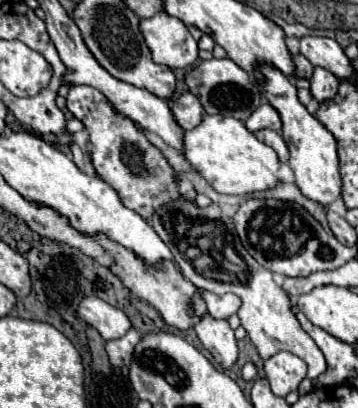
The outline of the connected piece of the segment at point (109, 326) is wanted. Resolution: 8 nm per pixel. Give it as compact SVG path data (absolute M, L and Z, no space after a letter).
M96 295L84 297L78 303L78 317L88 325L92 325L94 329L98 329L98 333L104 339L122 337L132 327L128 317L118 307L106 303Z

